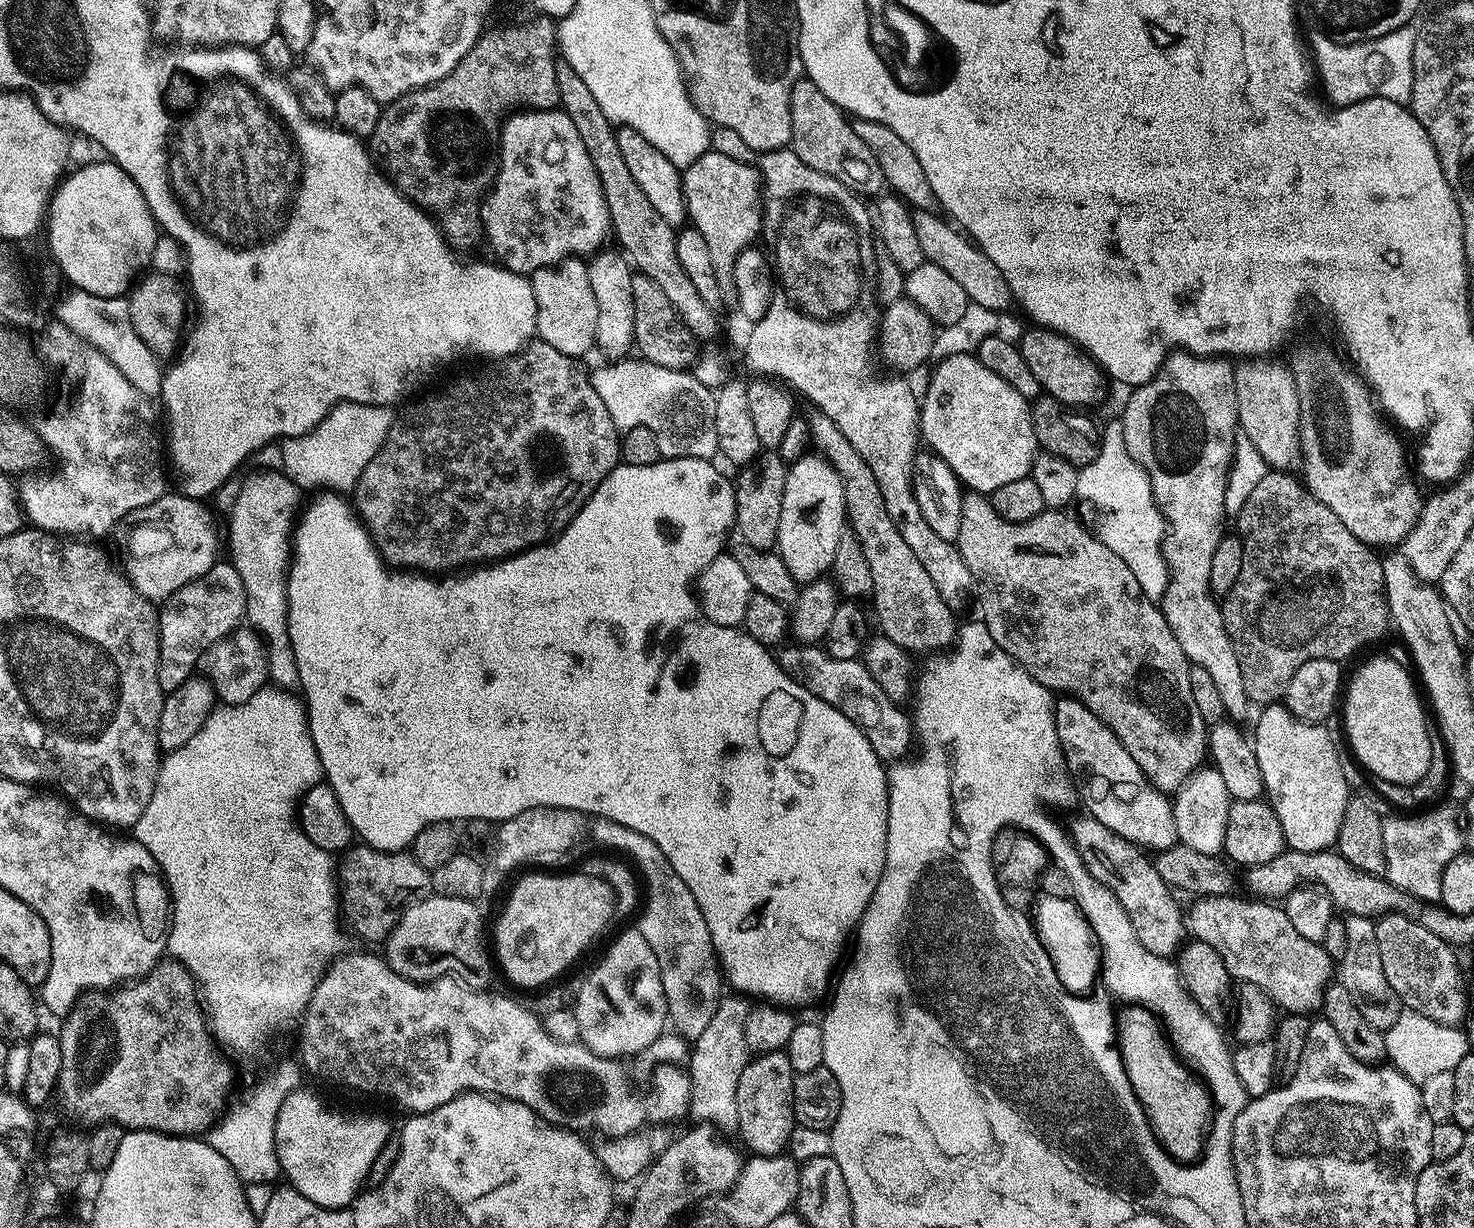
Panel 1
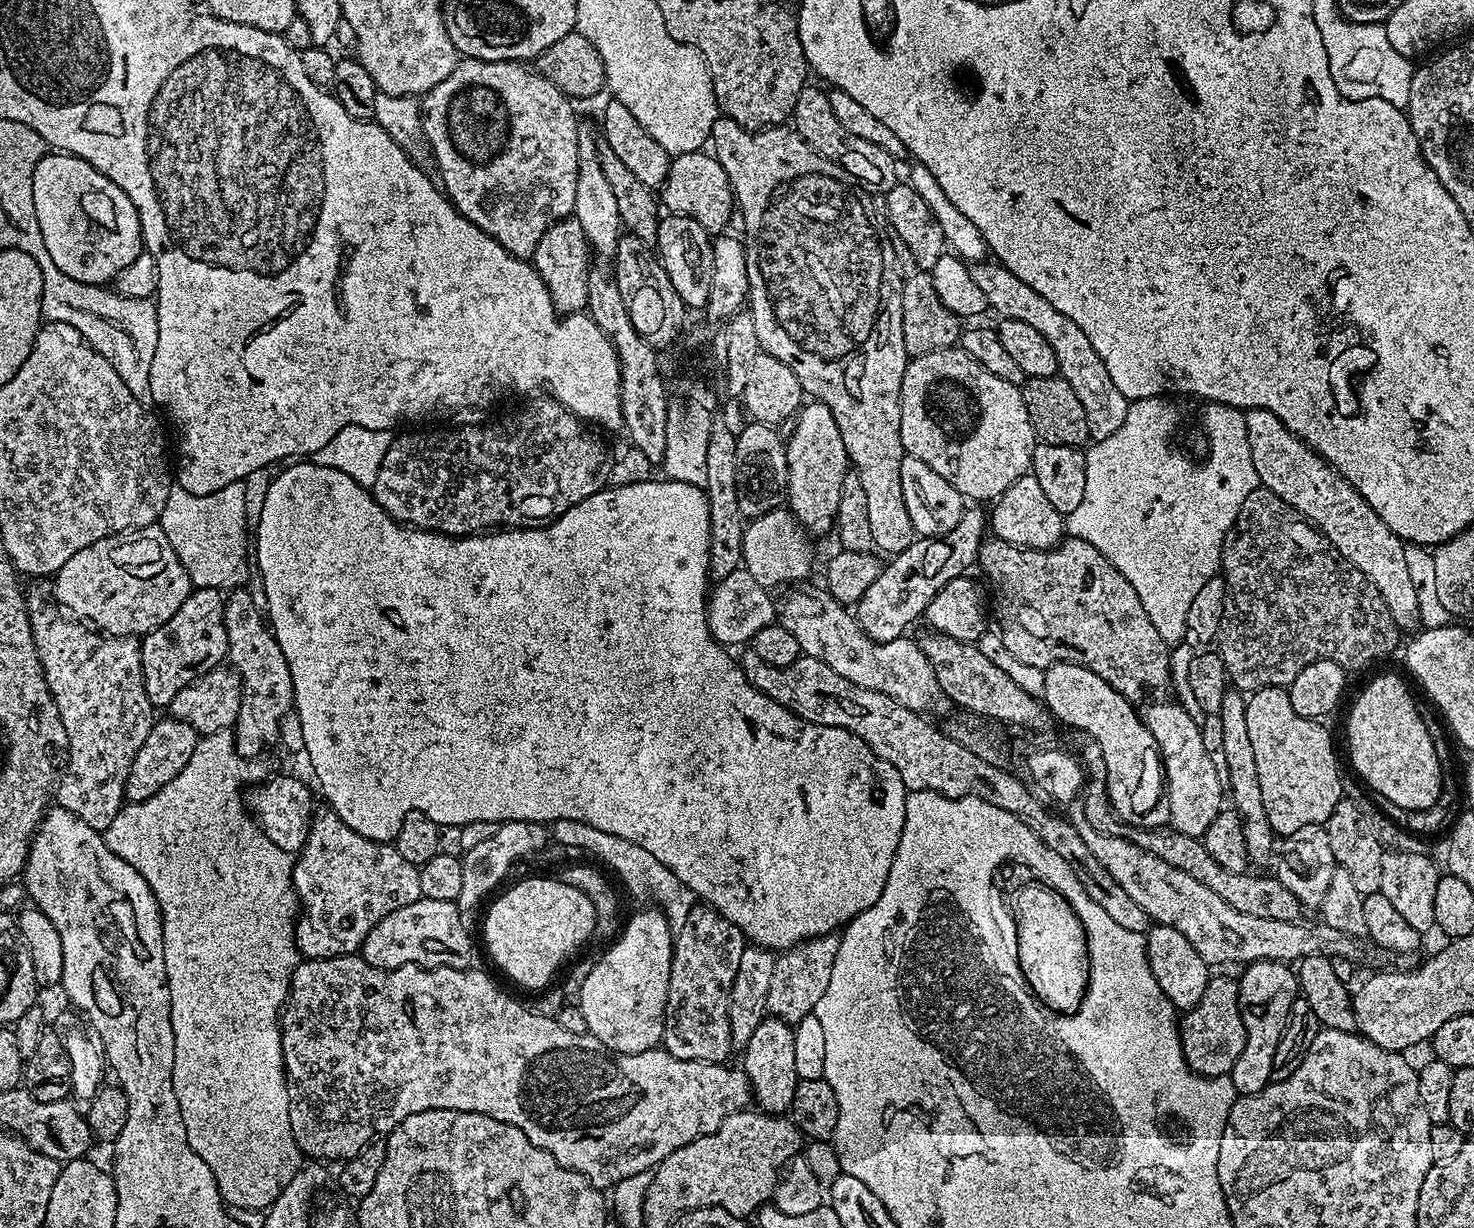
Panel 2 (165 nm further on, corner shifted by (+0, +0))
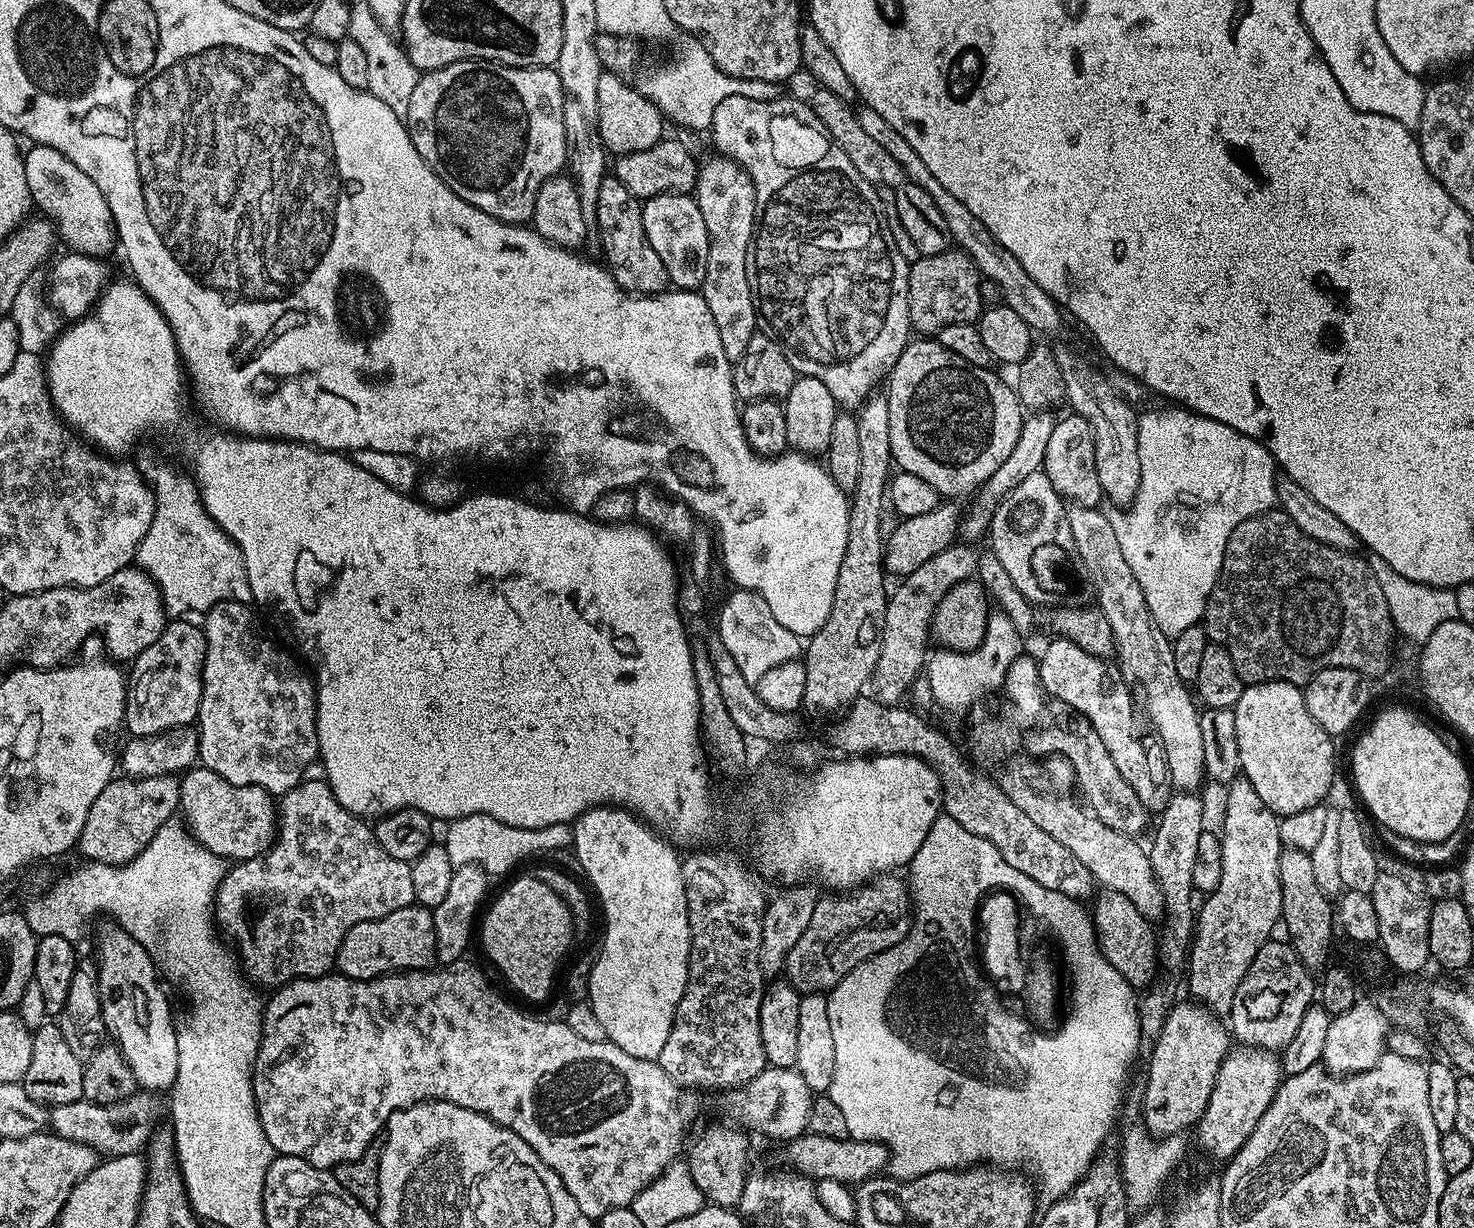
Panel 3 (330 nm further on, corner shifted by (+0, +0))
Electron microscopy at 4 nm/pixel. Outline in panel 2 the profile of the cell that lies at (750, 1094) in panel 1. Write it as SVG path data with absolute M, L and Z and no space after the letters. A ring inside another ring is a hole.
M766 1018L750 1034L750 1042L743 1045L744 1064L742 1071L748 1079L751 1099L759 1111L769 1114L784 1114L794 1102L794 1090L798 1083L794 1070L793 1025L775 1018Z

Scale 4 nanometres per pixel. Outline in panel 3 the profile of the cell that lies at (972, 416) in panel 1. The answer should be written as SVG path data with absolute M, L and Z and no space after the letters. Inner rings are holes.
M935 338L916 339L902 350L898 362L886 377L892 459L899 471L922 478L922 482L930 485L941 497L960 498L956 496L979 489L990 474L1006 462L1010 450L1014 450L1014 442L1018 442L1025 413L1015 391L1009 385L1007 388L992 368L970 366L970 362L958 358L958 354L950 354L950 350Z

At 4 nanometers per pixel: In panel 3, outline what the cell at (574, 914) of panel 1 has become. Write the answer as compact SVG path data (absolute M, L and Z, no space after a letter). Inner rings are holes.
M535 875L520 876L492 905L487 905L483 913L484 925L479 925L478 940L484 943L484 952L496 963L496 968L508 979L508 984L520 996L525 996L528 1000L544 1000L552 992L552 979L556 976L556 967L560 964L560 959L564 956L564 951L568 948L568 943L574 937L572 926L572 915L570 910L546 886L541 880L536 879Z

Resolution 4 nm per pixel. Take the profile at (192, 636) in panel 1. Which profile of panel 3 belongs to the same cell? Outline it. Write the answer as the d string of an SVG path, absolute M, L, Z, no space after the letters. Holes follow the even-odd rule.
M176 618L165 623L156 641L131 661L133 676L130 676L128 685L123 723L123 727L128 728L129 737L157 736L171 728L191 725L199 717L202 698L200 675L204 669L206 642L203 627L190 621L188 618Z

